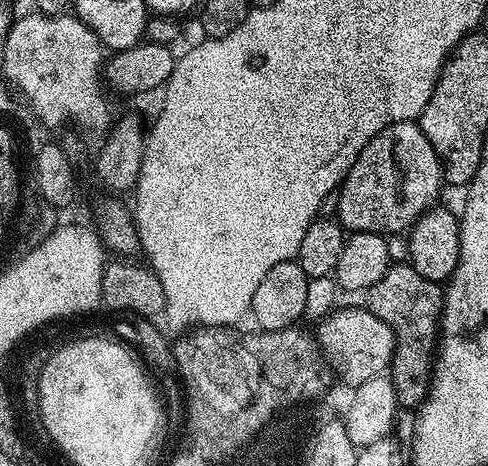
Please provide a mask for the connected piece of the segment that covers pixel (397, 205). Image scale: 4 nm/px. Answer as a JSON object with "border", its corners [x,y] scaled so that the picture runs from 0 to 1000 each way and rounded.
{"border":[[[857,260],[807,262],[781,283],[773,283],[773,292],[756,300],[756,309],[748,309],[748,318],[705,378],[691,410],[691,427],[695,425],[691,474],[711,498],[824,504],[871,453],[902,431],[900,406],[906,399],[912,399],[908,350],[900,345],[887,309],[879,309]]]}

